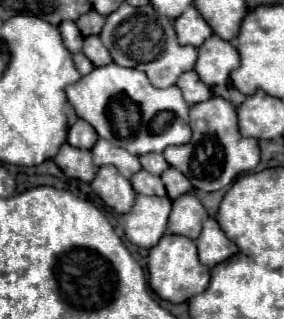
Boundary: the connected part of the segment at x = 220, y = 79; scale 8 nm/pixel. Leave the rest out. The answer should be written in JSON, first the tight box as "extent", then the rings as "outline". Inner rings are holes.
{"extent":[194,35,240,87],"outline":[[[212,35],[198,49],[198,61],[194,65],[194,71],[208,87],[214,87],[224,85],[228,81],[230,71],[236,69],[236,65],[240,65],[240,57],[232,43]]]}

